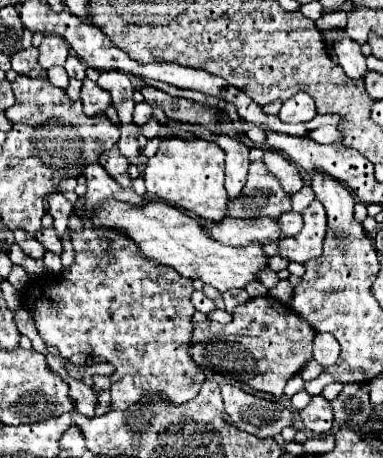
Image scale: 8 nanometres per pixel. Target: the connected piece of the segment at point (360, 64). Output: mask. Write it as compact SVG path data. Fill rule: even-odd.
M341 29L341 43L337 43L337 47L333 47L333 53L339 59L339 65L343 67L343 71L353 77L353 79L361 79L367 75L367 65L365 65L365 57L359 49L357 43L353 43L353 39L349 39L349 35L345 35L345 31Z

